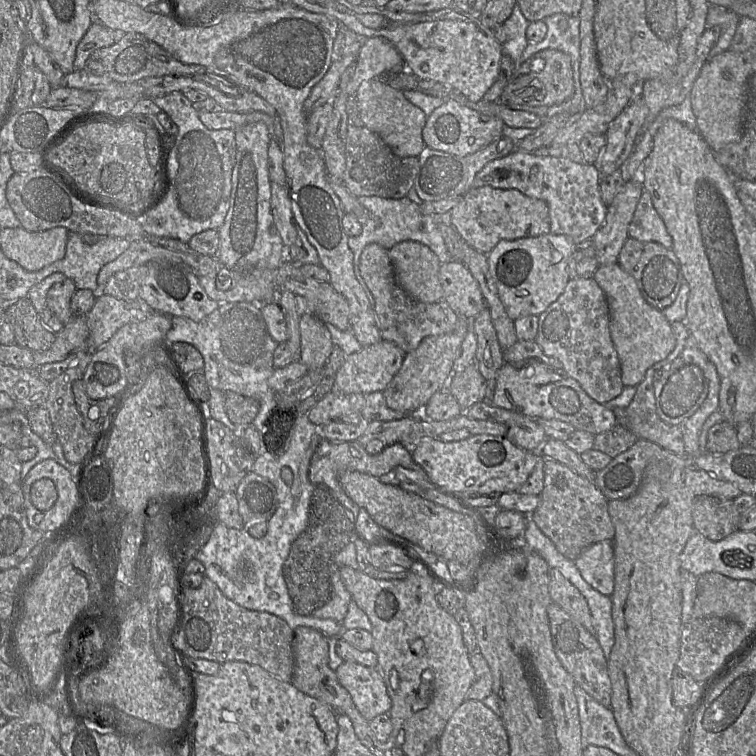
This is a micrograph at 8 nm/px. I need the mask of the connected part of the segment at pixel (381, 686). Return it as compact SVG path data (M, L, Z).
M344 661L335 670L335 674L365 720L370 722L380 714L388 714L392 702L378 666L370 668L356 662Z

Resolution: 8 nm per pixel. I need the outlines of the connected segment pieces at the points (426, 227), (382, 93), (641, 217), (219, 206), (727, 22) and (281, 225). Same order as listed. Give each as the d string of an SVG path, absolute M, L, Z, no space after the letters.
M360 196L358 197L358 201L369 211L370 218L362 223L360 235L349 237L348 245L354 255L353 267L355 276L372 307L374 307L373 295L364 282L359 270L361 253L368 244L377 243L389 251L394 245L411 240L428 246L437 255L441 264L452 260L445 240L439 230L438 218L440 216L423 214L420 206L407 197L386 199L378 196Z
M385 77L363 81L355 95L363 123L376 133L395 155L399 157L418 157L420 155L426 146L422 131L427 116L423 110L409 102L402 91L386 83Z
M643 190L638 201L628 227L628 235L642 242L656 242L667 249L672 249L672 238L646 190Z
M181 91L150 99L171 117L178 127L178 133L168 158L168 172L171 179L168 194L163 202L144 214L138 221L148 236L168 237L188 243L195 234L205 230L218 230L225 221L230 207L232 171L236 156L235 130L207 128L200 121L193 103Z
M714 5L709 6L706 15L706 26L707 28L717 29L719 36L715 45L709 52L708 59L729 50L740 18L738 14L727 8Z
M271 182L270 206L274 224L289 250L291 261L298 265L320 264L316 249L293 215L292 202L286 186Z

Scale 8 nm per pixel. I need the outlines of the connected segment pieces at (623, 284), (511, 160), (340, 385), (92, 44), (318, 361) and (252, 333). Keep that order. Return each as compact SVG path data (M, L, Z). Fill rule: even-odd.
M619 263L601 265L593 278L606 295L610 310L610 330L621 365L624 386L636 387L646 371L668 357L676 346L671 324L664 314L642 296L635 279Z
M515 149L509 155L487 163L471 187L518 189L529 197L544 200L549 207L551 233L570 236L578 245L593 239L607 213L599 189L600 176L594 164L579 164L563 156L539 156Z
M385 340L362 347L360 351L346 356L336 374L334 391L345 394L360 393L364 395L372 392L383 392L400 370L406 354L396 344Z
M94 20L77 45L73 63L74 70L84 69L87 59L95 50L113 45L124 35L125 32L110 29Z
M304 313L299 318L301 359L308 370L323 369L333 350L331 334L323 322Z
M253 302L220 303L216 310L199 322L173 316L165 339L169 344L191 344L201 353L204 359L202 372L210 388L232 391L257 400L259 411L251 426L258 431L264 417L271 413L267 411L267 398L270 397L268 380L274 371L273 356L279 344L268 332L261 306Z

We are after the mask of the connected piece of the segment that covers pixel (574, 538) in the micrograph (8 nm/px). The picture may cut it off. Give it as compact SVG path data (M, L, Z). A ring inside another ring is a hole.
M553 459L545 460L544 488L532 519L557 550L572 561L589 546L601 541L613 541L615 537L615 527L608 512L608 499L595 481L588 480Z

